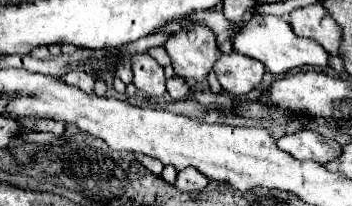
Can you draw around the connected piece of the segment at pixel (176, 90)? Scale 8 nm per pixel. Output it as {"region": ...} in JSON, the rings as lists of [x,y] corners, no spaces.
{"region":[[[172,77],[172,79],[168,79],[166,81],[166,87],[168,87],[168,93],[170,93],[170,97],[172,99],[184,99],[184,97],[188,97],[188,93],[190,93],[190,85],[186,83],[186,79],[182,79],[182,77]]]}

